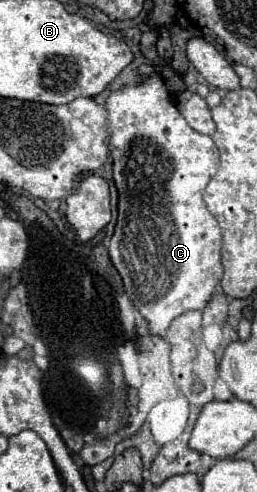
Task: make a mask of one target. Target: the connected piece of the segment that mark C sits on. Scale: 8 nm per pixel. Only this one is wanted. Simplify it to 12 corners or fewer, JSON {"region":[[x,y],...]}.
{"region":[[161,77],[107,99],[109,255],[155,335],[203,309],[219,169]]}

